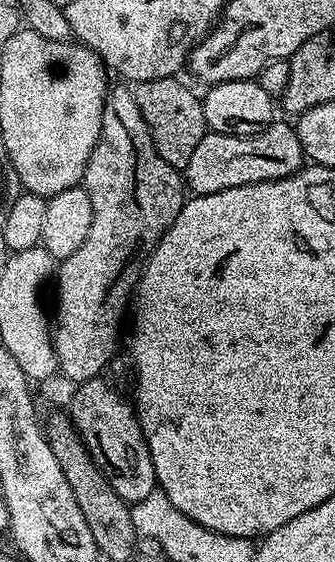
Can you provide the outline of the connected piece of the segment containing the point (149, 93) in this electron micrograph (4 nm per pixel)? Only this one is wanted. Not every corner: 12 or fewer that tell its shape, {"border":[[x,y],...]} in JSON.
{"border":[[180,77],[134,87],[158,157],[177,169],[208,131]]}

